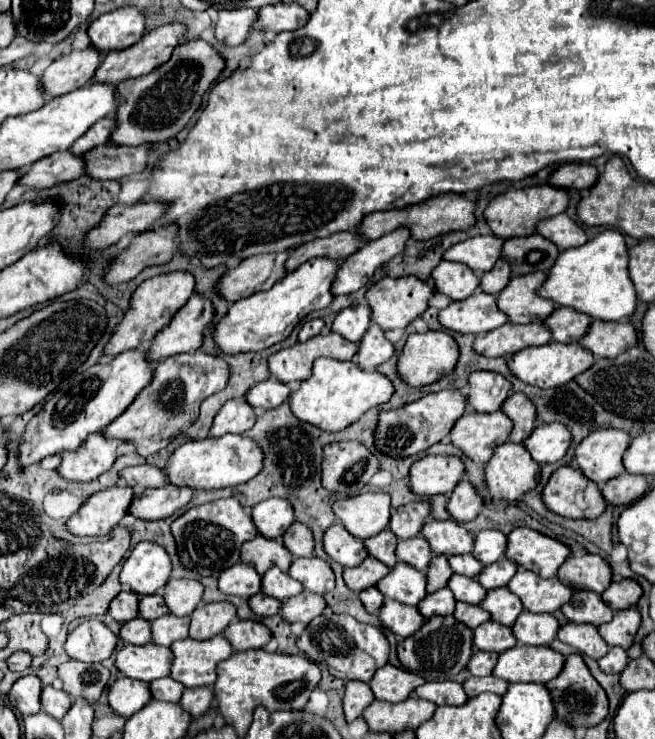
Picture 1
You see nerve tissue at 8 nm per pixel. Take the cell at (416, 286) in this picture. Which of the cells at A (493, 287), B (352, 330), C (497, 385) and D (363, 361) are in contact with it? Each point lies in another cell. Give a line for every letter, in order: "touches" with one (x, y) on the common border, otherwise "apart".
A: apart
B: touches (369, 309)
C: apart
D: touches (378, 325)

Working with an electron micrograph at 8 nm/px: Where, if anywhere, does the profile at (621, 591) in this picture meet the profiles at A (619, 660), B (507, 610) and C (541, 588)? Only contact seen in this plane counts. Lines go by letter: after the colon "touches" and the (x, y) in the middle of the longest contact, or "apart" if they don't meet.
A: apart
B: apart
C: apart

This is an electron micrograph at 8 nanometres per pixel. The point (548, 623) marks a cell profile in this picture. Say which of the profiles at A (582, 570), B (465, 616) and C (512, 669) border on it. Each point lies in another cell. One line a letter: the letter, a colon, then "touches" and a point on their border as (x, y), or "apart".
A: apart
B: apart
C: touches (532, 646)

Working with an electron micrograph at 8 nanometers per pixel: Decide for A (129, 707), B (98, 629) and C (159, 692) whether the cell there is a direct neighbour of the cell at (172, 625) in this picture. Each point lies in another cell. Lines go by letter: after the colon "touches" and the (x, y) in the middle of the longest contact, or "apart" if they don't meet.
A: apart
B: apart
C: apart

